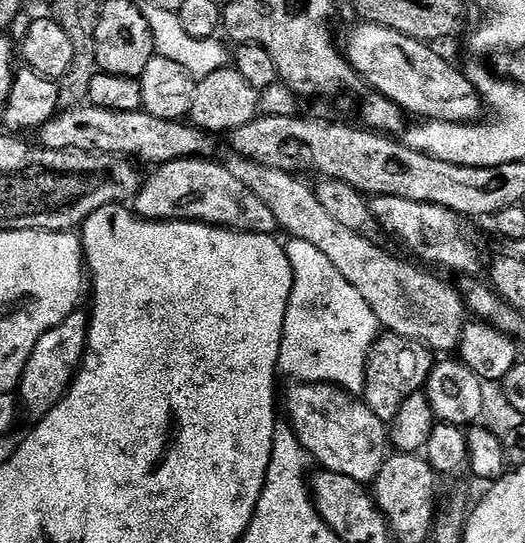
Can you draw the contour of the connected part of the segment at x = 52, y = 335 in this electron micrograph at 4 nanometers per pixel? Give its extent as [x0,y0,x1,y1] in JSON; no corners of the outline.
[17,310,88,422]

